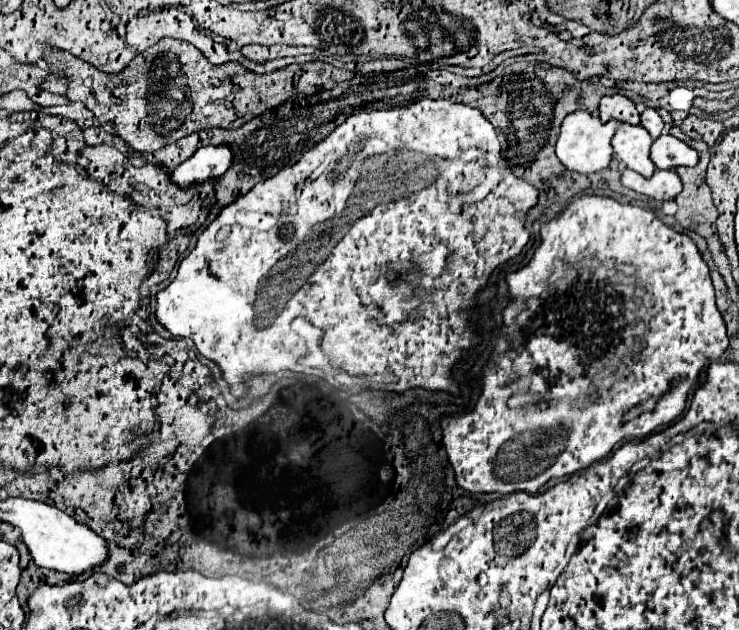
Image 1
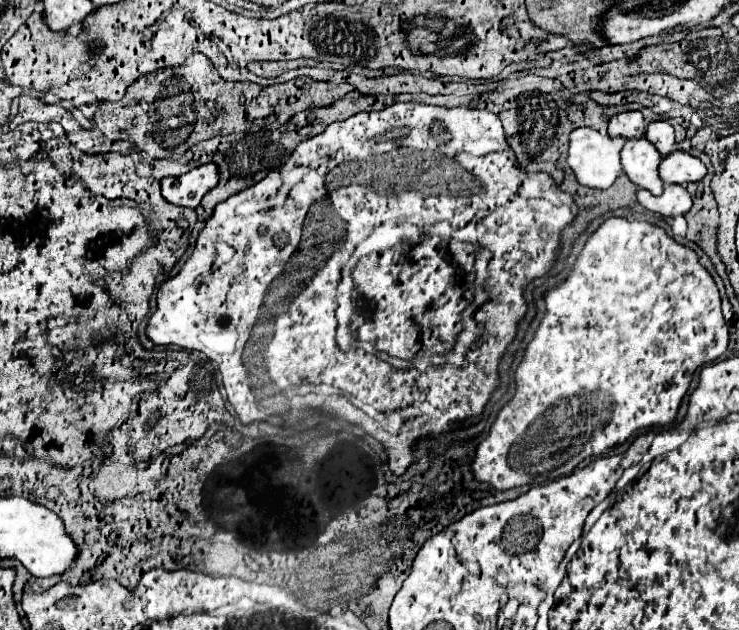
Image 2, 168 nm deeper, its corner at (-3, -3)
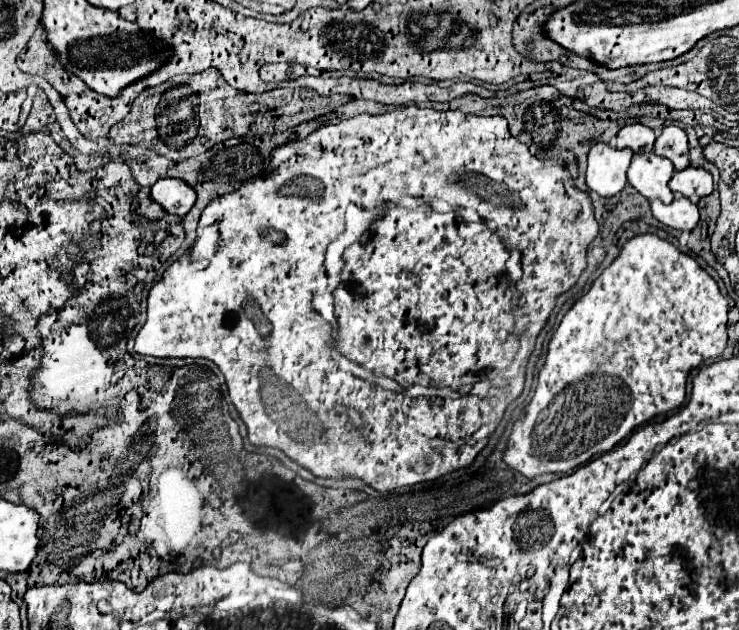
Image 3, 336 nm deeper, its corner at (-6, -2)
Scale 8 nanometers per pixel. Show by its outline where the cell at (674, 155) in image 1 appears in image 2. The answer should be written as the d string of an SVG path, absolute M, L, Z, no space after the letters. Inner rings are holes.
M671 152L659 166L659 176L665 184L687 186L699 182L707 174L703 162L687 152Z

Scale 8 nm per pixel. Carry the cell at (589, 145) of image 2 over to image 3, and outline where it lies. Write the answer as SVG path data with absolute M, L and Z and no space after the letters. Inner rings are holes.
M594 143L588 151L586 185L602 197L612 197L626 187L626 171L634 151L608 143Z

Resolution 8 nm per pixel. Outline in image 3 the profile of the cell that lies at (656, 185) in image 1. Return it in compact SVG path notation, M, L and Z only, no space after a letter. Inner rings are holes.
M676 197L670 205L664 205L658 199L654 199L650 203L650 209L652 209L652 215L660 223L664 223L672 229L680 229L680 231L684 231L684 229L692 231L700 219L698 205L686 197Z

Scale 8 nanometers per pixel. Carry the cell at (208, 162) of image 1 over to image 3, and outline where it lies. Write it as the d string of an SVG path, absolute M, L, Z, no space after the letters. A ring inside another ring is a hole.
M158 179L152 185L152 199L168 213L186 215L196 203L196 189L182 179Z

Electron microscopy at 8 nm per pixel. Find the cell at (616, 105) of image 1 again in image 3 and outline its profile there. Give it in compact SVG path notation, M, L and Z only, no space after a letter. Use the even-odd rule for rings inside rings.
M630 123L630 125L624 125L618 135L616 135L616 147L618 149L624 149L624 147L630 147L634 153L640 153L640 151L650 151L654 147L654 131L642 123Z

